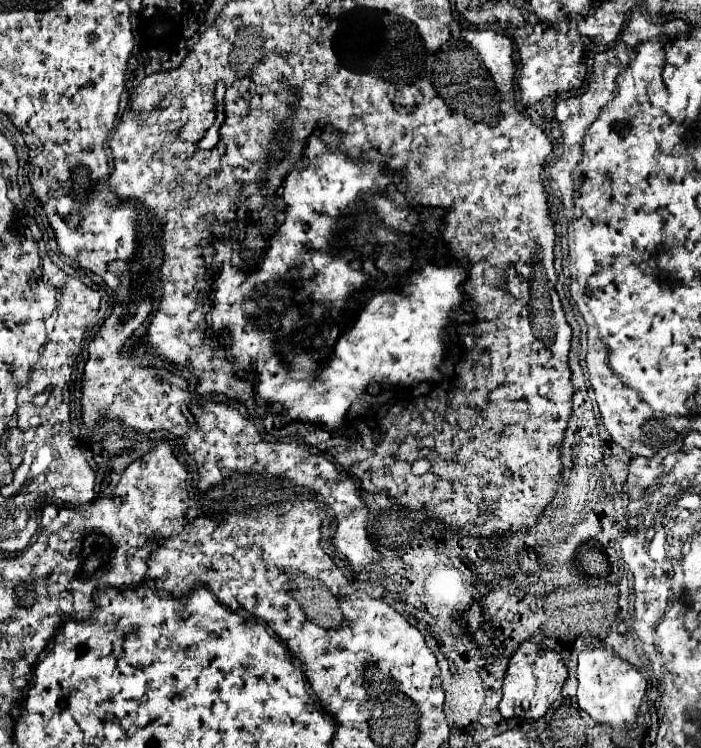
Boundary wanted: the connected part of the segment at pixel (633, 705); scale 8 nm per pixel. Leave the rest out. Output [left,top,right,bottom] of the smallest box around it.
[577,648,645,732]

